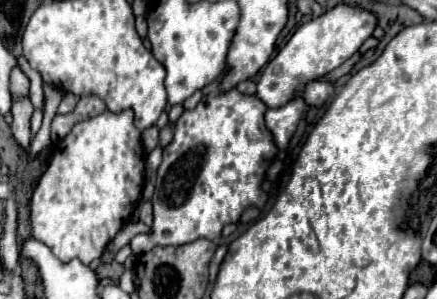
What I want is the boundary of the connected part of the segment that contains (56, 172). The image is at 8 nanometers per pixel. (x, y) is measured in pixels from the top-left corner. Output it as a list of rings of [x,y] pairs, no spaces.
[[[133,111],[101,115],[77,123],[63,141],[53,145],[53,155],[47,171],[41,175],[31,197],[31,227],[33,237],[45,243],[61,263],[79,259],[83,265],[99,259],[107,243],[129,221],[141,197],[145,175],[145,151],[141,147],[141,131],[133,125]]]

